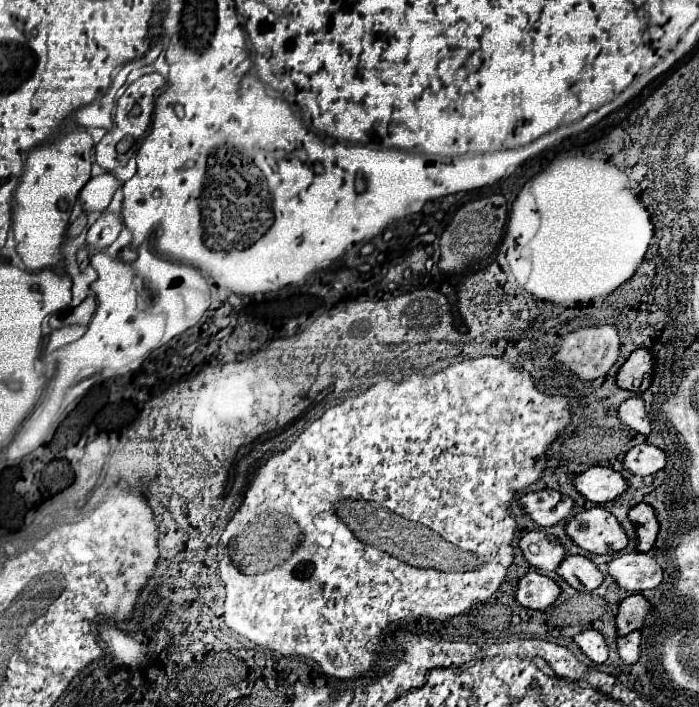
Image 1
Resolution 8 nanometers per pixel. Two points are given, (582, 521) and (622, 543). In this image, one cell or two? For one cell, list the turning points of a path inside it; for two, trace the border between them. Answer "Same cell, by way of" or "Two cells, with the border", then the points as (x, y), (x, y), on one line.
Same cell, by way of (602, 525)

